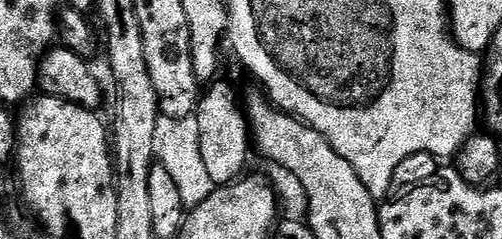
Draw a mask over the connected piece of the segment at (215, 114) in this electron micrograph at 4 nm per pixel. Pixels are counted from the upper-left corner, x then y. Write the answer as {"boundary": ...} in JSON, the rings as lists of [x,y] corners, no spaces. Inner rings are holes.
{"boundary":[[[214,83],[205,90],[204,96],[199,100],[196,116],[200,125],[200,148],[204,155],[204,162],[208,167],[208,172],[218,187],[228,185],[232,181],[237,181],[243,176],[242,168],[246,165],[246,141],[251,140],[252,134],[248,128],[248,118],[244,112],[240,101],[234,98],[234,89],[230,85],[218,85]]]}

